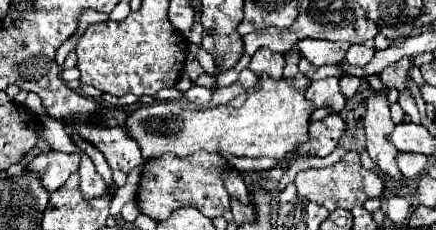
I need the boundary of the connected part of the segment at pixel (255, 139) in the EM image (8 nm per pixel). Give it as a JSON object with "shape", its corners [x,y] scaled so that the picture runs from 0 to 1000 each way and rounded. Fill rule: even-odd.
{"shape":[[[670,209],[656,243],[651,287],[651,339],[624,348],[615,330],[601,330],[587,374],[523,443],[518,461],[500,470],[472,470],[472,478],[417,478],[408,443],[367,443],[353,461],[326,461],[317,478],[294,487],[298,513],[289,513],[289,583],[317,617],[317,643],[326,652],[326,696],[339,704],[339,687],[362,687],[381,661],[394,661],[399,678],[436,678],[450,661],[523,661],[546,687],[647,687],[661,661],[674,661],[693,617],[706,600],[706,513],[720,478],[720,461],[697,426],[697,391],[706,383],[711,348],[683,304],[683,217]]]}

